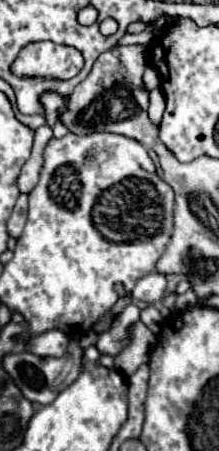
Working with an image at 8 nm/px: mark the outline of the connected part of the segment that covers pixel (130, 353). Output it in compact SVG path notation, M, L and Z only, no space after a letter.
M141 321L135 323L131 343L115 357L115 369L121 371L121 375L131 377L139 365L149 363L149 353L157 345L157 335L149 331Z

